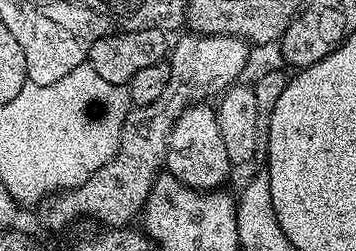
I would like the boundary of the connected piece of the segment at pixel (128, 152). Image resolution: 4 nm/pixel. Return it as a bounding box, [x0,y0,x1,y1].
[38,33,252,229]

